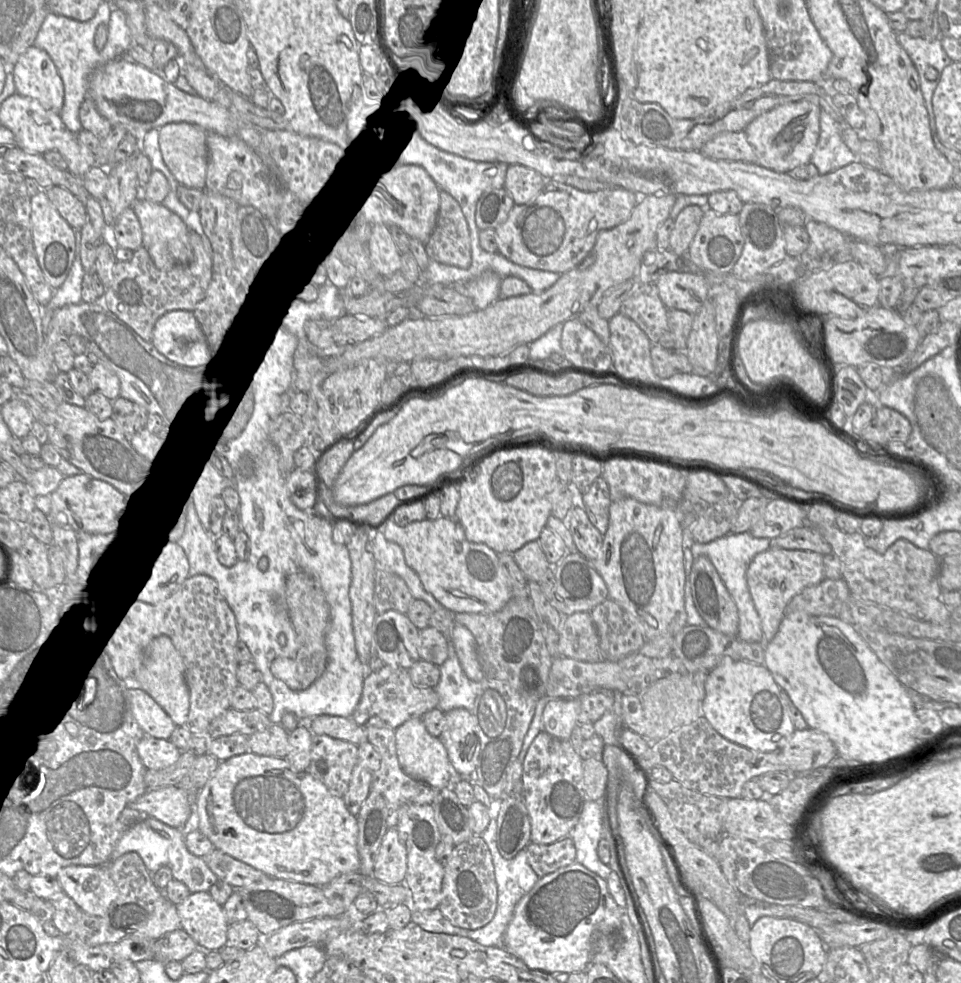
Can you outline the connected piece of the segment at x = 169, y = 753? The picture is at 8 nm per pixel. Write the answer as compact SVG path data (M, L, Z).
M145 735L137 745L138 755L147 769L159 770L173 765L182 752L169 740Z

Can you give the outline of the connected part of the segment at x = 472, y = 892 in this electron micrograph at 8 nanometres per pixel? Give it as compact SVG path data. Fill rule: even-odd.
M473 836L455 846L450 839L444 838L436 847L436 858L445 869L442 896L438 906L442 915L454 926L467 930L475 930L487 925L493 919L496 912L498 891L492 856L485 841L481 836Z

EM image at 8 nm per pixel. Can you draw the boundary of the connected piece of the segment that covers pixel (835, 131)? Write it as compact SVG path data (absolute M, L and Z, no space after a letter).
M822 109L819 140L811 157L811 163L817 167L820 175L859 161L858 156L844 143L841 128L842 124Z

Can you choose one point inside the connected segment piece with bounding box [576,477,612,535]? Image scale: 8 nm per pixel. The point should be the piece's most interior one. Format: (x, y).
(596, 502)

